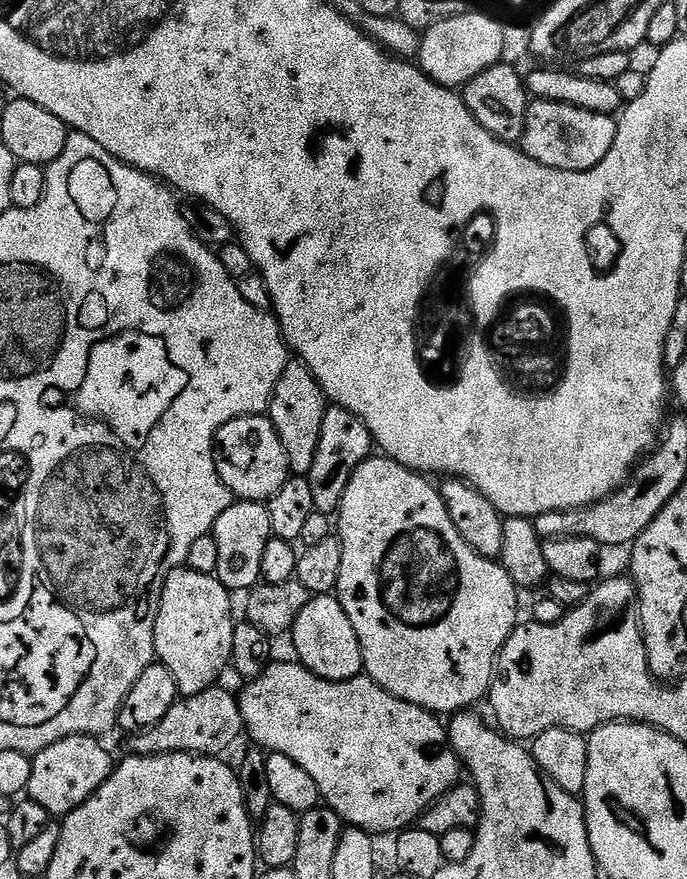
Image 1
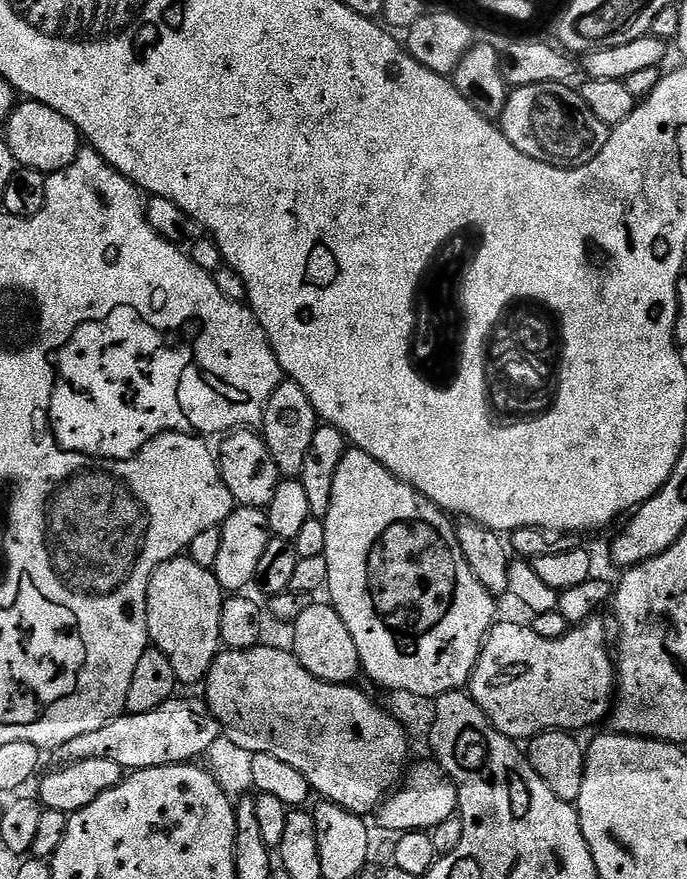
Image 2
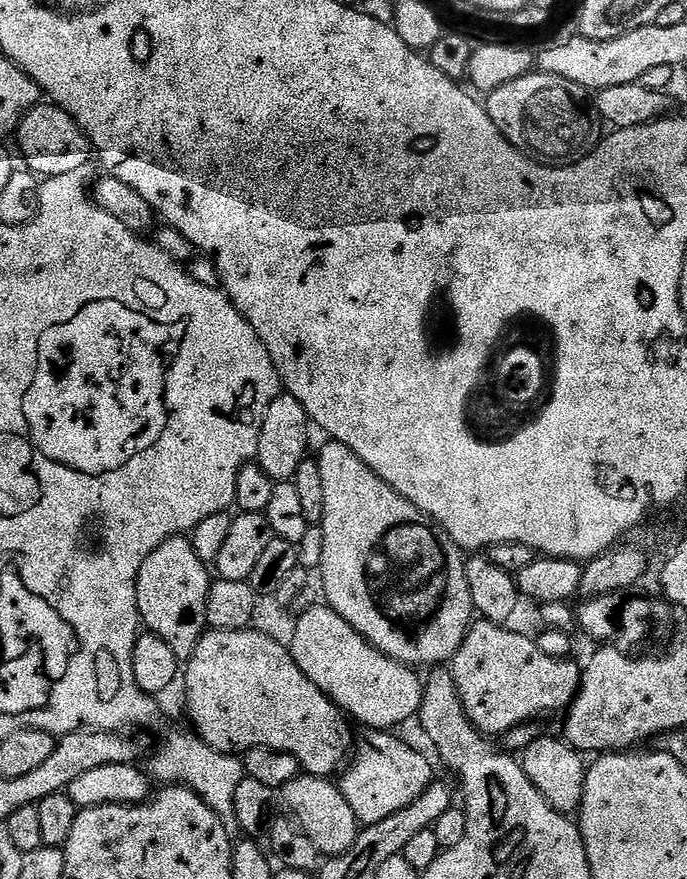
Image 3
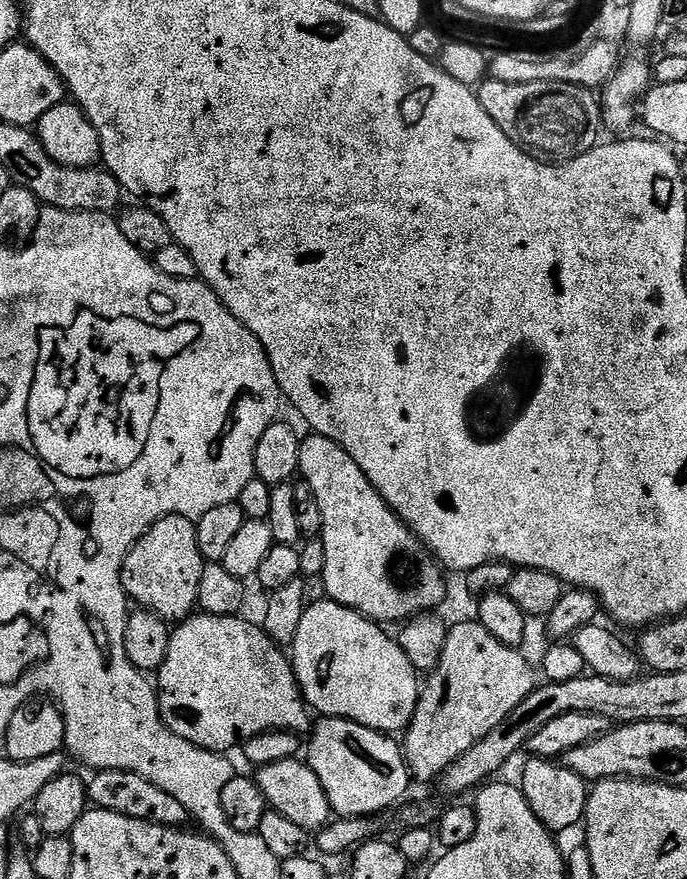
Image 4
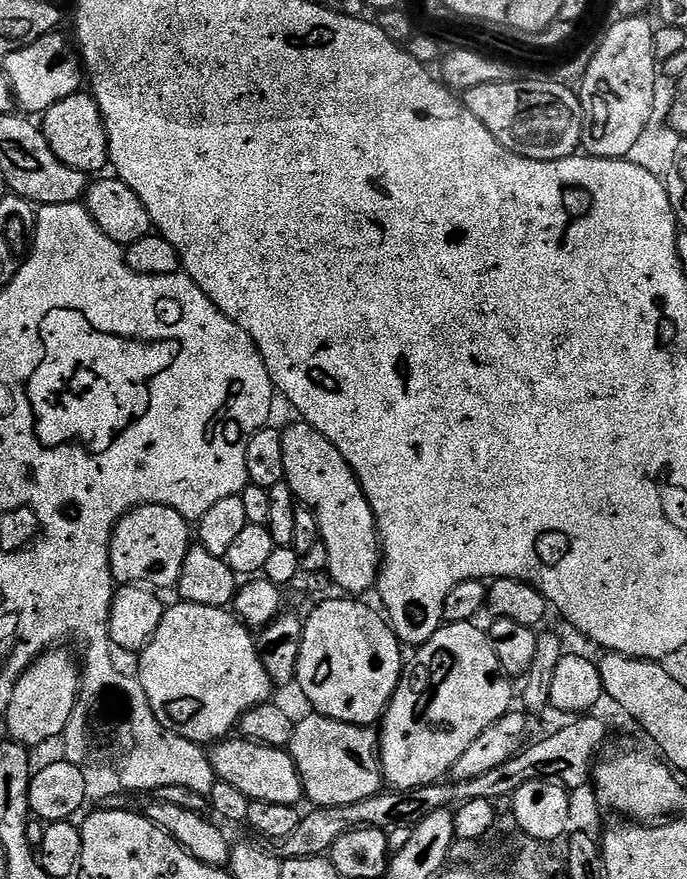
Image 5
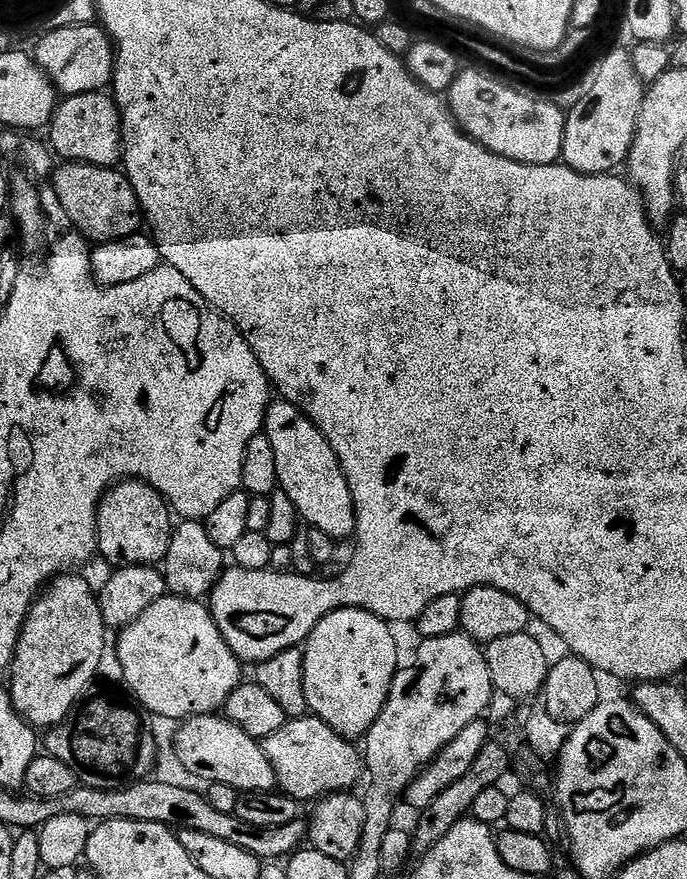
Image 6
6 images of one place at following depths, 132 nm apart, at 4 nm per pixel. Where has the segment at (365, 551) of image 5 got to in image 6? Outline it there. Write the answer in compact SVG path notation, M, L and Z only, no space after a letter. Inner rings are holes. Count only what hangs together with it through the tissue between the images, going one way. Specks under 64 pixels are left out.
M280 398L269 403L268 413L264 416L262 434L270 438L270 446L274 446L274 462L278 462L279 491L294 502L301 521L308 528L322 530L322 534L330 534L337 542L355 537L356 511L354 498L350 494L350 486L342 474L342 466L322 430L314 426L312 419L299 408Z

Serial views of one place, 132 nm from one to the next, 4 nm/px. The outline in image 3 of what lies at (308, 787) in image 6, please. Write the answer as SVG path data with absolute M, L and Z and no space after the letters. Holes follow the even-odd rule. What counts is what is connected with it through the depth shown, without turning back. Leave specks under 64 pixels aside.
M368 730L365 736L355 741L350 763L343 769L338 783L346 802L350 802L350 810L354 810L361 825L377 824L382 818L390 818L390 814L398 814L398 810L406 810L425 790L434 783L432 764L416 748L411 748L404 740L388 730Z

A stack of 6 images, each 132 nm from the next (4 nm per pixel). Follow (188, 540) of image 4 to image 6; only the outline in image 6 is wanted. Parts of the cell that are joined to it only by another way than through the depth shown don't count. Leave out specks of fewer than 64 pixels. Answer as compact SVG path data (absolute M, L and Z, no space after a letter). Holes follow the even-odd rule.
M121 480L100 500L96 511L96 546L99 555L104 555L113 569L139 564L156 566L166 558L166 550L170 550L173 527L173 513L158 490L143 480Z

